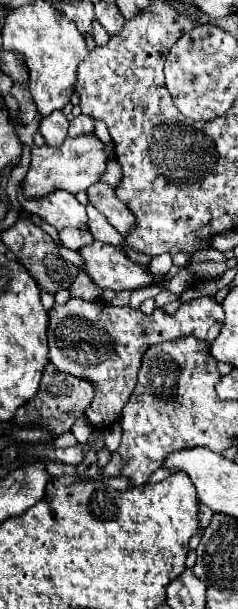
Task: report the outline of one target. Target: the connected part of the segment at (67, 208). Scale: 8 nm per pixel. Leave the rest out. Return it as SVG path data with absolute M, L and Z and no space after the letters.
M17 185L17 201L23 209L43 217L55 229L81 227L87 223L85 207L69 191L55 191L55 195L47 195L47 199L19 199Z

